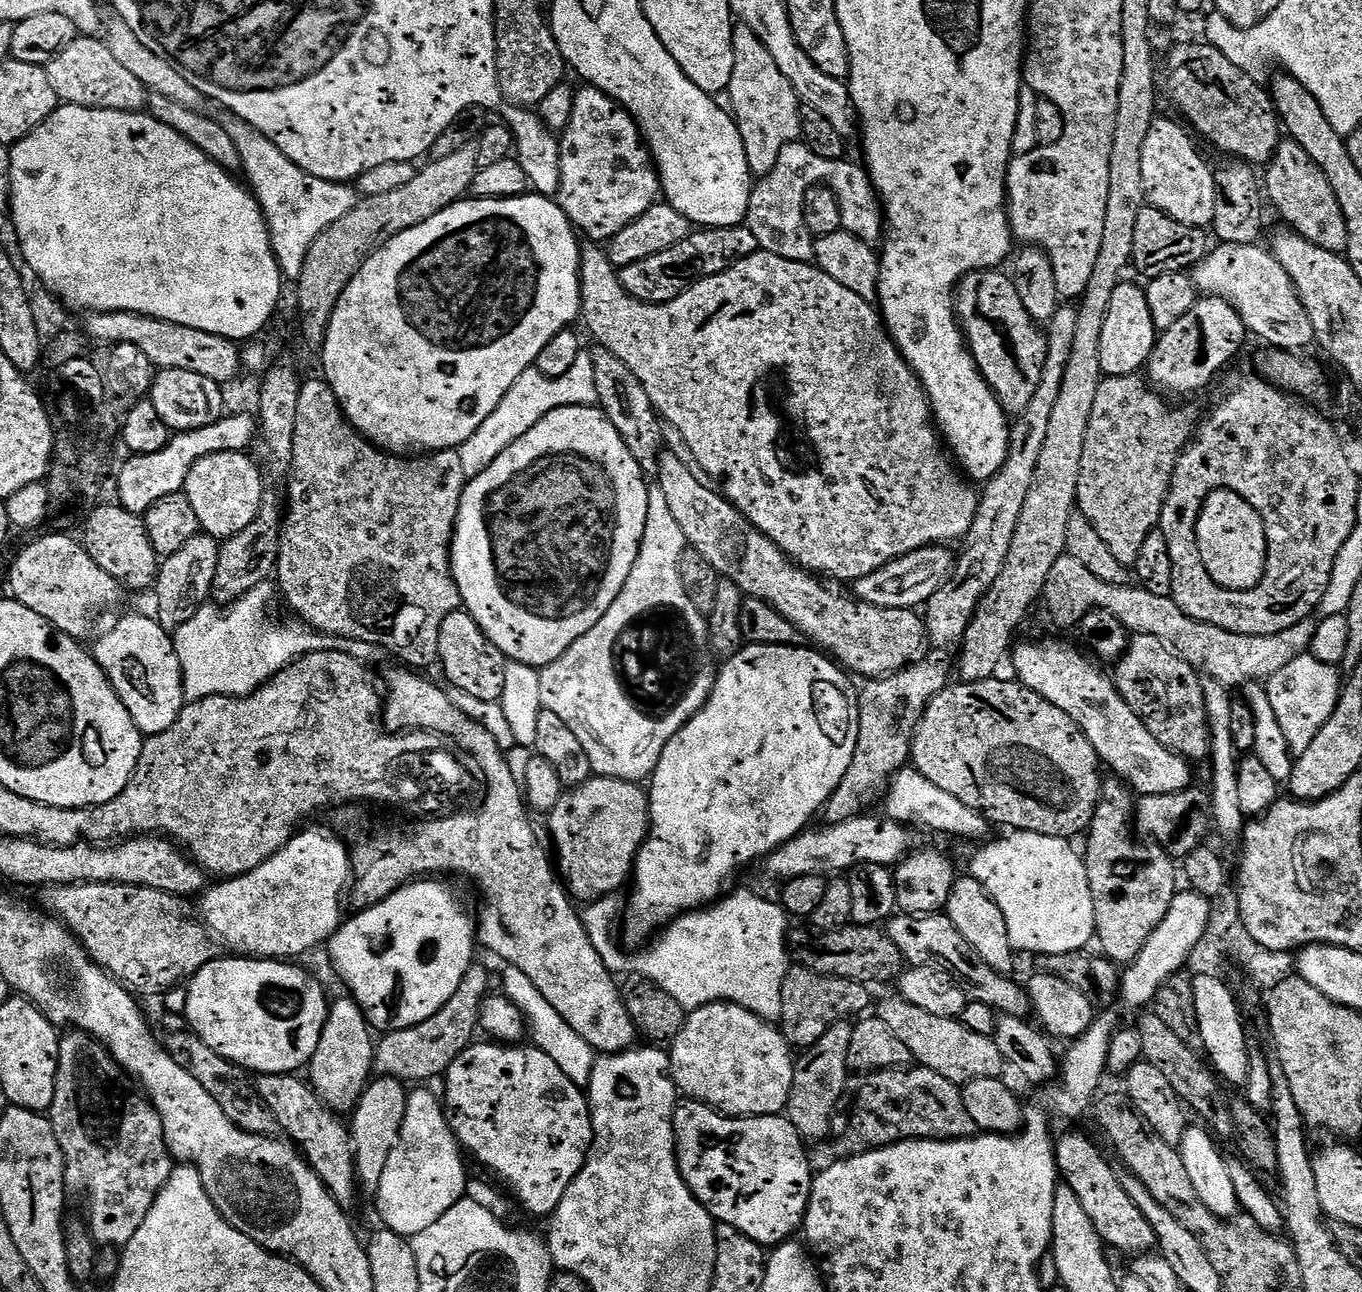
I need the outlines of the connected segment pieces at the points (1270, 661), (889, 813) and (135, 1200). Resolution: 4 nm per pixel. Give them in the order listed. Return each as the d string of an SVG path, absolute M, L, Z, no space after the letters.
M1067 554L1060 556L1058 562L1054 562L1054 570L1050 570L1050 578L1046 582L1042 596L1045 601L1048 599L1048 608L1060 624L1076 626L1090 610L1110 610L1110 614L1114 614L1114 618L1118 618L1118 622L1122 622L1122 626L1126 626L1129 633L1158 638L1167 648L1178 653L1187 664L1203 673L1207 679L1217 680L1229 690L1240 690L1245 684L1253 682L1267 682L1271 676L1278 674L1278 670L1283 670L1289 662L1294 662L1294 658L1305 655L1311 649L1317 626L1317 621L1309 618L1290 626L1290 630L1278 630L1278 634L1234 634L1230 630L1222 630L1218 626L1210 626L1206 622L1190 618L1175 604L1171 596L1150 594L1150 590L1132 584L1114 586L1110 582L1102 582L1102 578L1094 578L1094 574L1090 574L1090 570L1086 570L1086 566L1078 562L1078 558Z
M905 766L892 777L892 783L888 785L887 793L882 801L883 815L890 820L897 820L899 824L905 826L913 826L918 824L922 828L929 828L932 832L946 832L950 836L984 836L990 829L990 821L983 816L978 810L970 810L970 806L966 806L966 802L954 798L954 794L946 794L946 790L942 790L938 786L934 786L934 782L930 782L930 778L926 778L915 766Z
M75 1030L61 1035L60 1053L56 1059L54 1102L46 1115L64 1155L67 1187L77 1188L88 1195L88 1231L97 1245L108 1250L120 1250L130 1242L130 1238L134 1238L134 1234L138 1234L138 1226L146 1222L150 1206L154 1206L158 1194L172 1176L174 1161L164 1141L164 1127L156 1107L143 1095L135 1096L111 1072L111 1068L114 1068L111 1054L92 1036Z

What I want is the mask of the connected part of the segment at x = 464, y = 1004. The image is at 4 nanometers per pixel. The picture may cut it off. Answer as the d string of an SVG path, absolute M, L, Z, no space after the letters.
M480 962L472 963L467 974L462 978L454 998L431 1016L426 1022L418 1022L418 1026L410 1026L406 1030L389 1032L379 1037L376 1046L374 1068L380 1076L389 1076L401 1082L428 1082L443 1077L448 1067L473 1043L475 1032L478 1032L480 1010L484 1006L487 992L487 976L489 969L483 968Z

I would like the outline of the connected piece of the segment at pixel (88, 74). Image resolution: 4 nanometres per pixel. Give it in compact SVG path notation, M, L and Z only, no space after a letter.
M80 36L63 48L46 67L50 86L54 86L54 92L64 104L119 112L142 112L147 109L149 88L118 63L118 58L110 54L103 39Z

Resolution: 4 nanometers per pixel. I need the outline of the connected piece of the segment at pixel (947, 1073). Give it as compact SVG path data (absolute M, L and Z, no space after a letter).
M893 994L889 1000L881 1002L878 1019L886 1022L890 1030L894 1030L894 1035L906 1045L906 1050L910 1050L913 1061L919 1067L934 1070L934 1074L942 1074L942 1078L950 1078L950 1082L963 1086L978 1078L997 1078L1001 1075L1000 1071L1005 1071L1006 1065L1002 1058L1002 1050L998 1050L993 1037L974 1034L974 1030L967 1028L959 1019L927 1013L921 1007L904 1000L899 994Z

